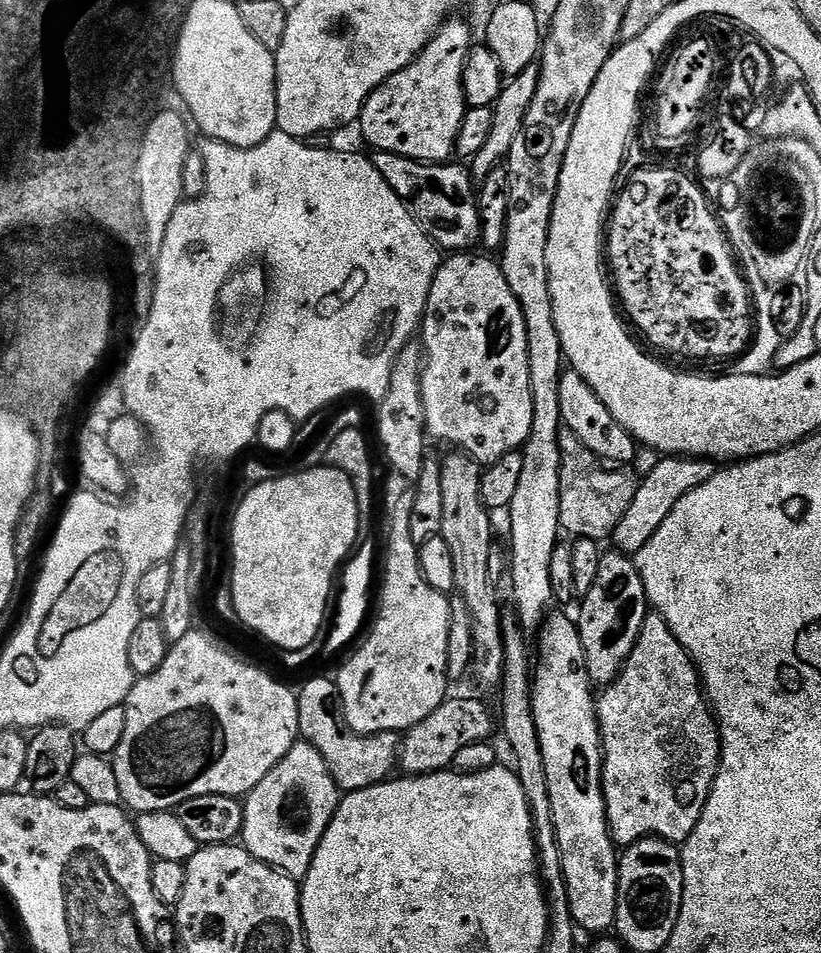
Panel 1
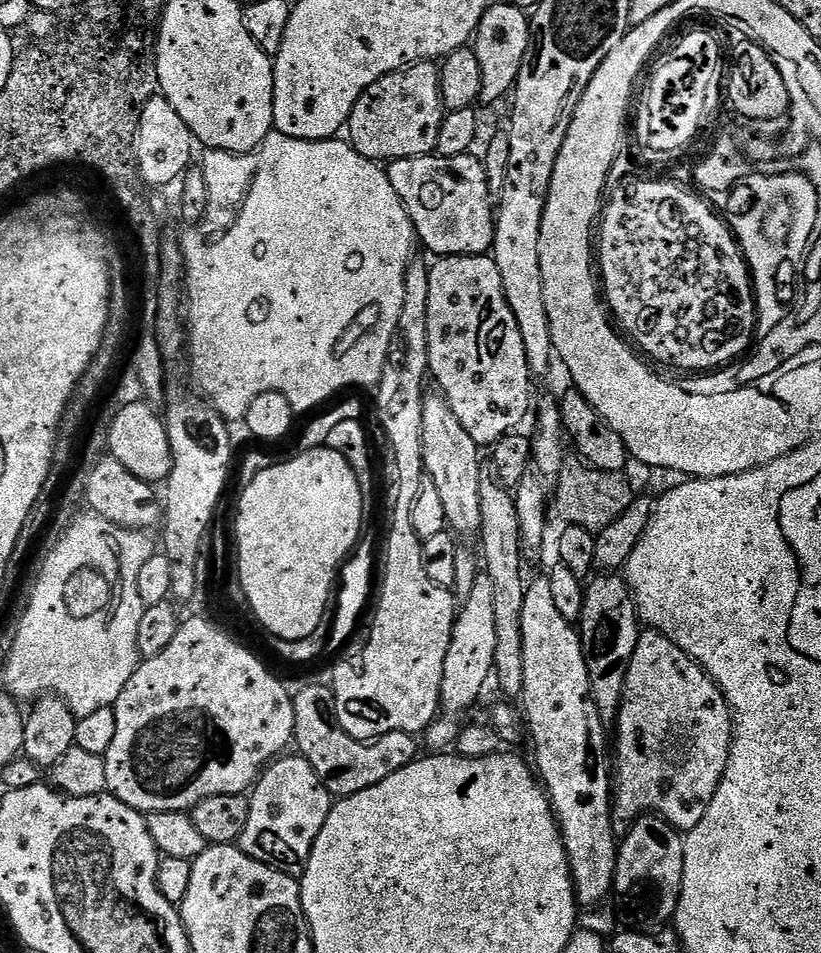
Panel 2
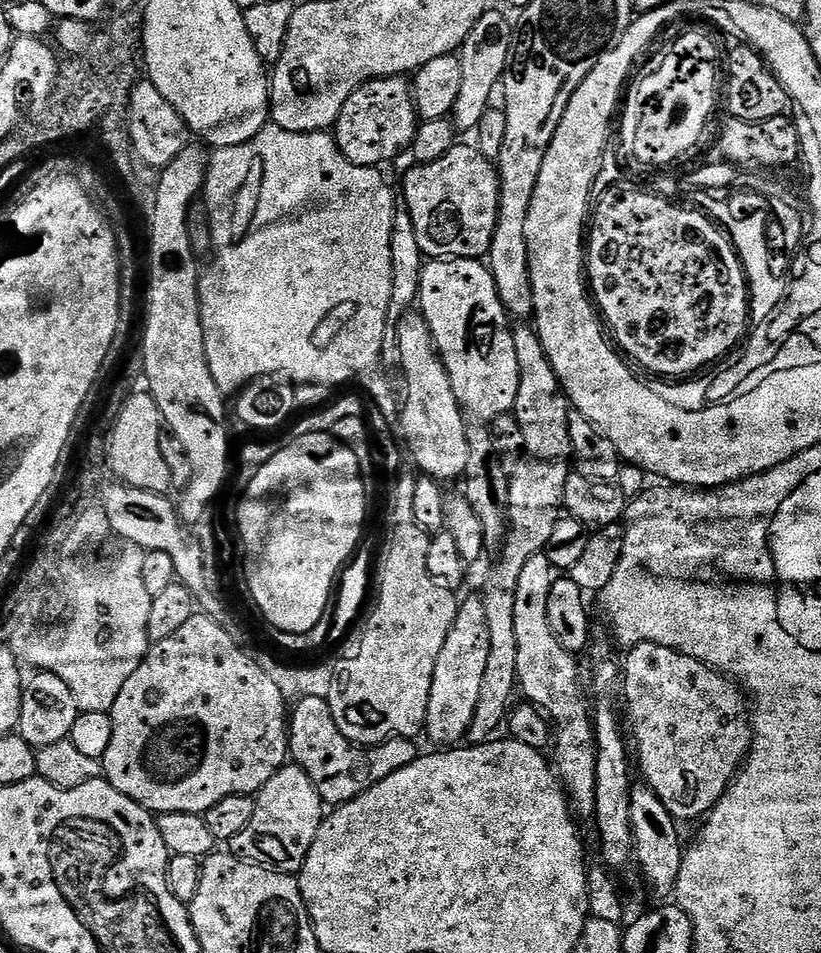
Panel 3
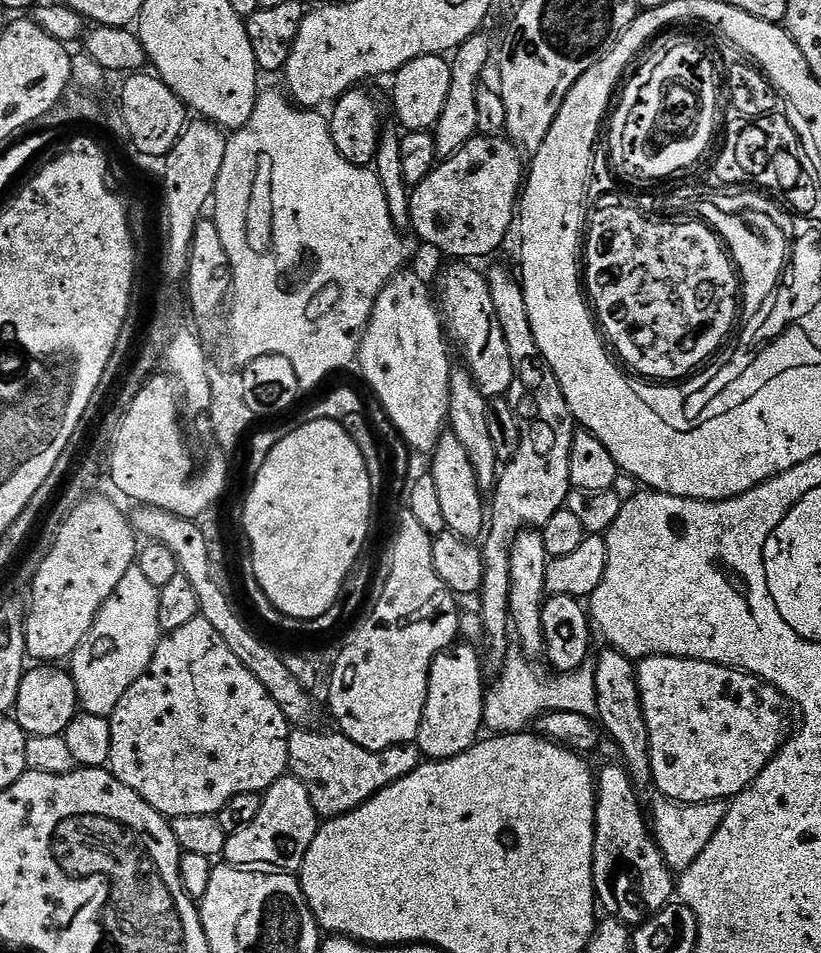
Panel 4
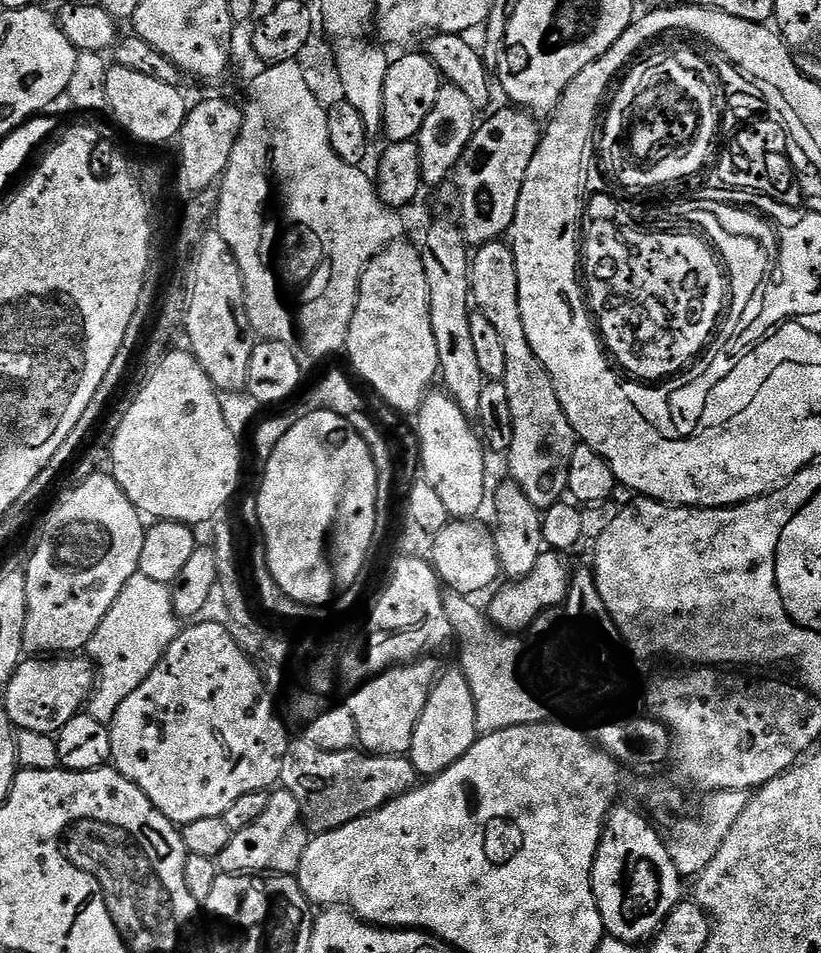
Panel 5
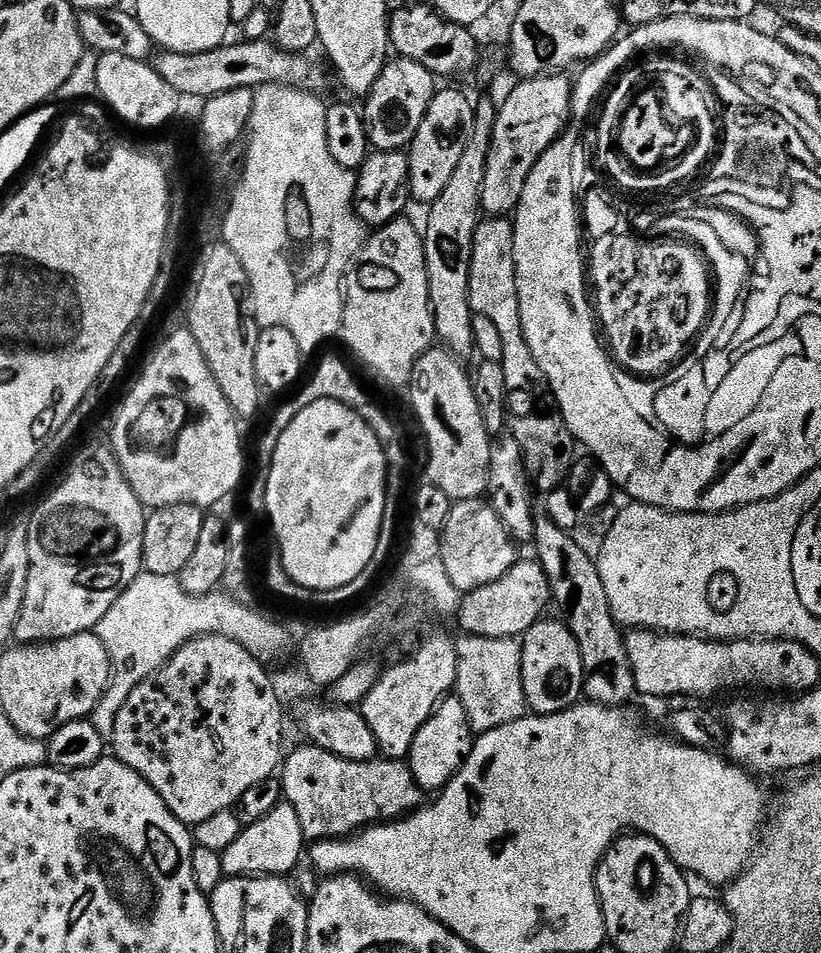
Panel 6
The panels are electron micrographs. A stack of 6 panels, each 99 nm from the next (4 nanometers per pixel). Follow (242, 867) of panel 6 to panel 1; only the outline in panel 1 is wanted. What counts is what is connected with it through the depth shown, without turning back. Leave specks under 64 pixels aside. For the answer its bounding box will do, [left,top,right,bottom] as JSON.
[243,742,342,881]

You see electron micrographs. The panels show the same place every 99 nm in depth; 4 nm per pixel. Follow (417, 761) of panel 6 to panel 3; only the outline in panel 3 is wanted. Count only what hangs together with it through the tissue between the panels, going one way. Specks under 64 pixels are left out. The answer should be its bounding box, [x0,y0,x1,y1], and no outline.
[424,595,490,748]

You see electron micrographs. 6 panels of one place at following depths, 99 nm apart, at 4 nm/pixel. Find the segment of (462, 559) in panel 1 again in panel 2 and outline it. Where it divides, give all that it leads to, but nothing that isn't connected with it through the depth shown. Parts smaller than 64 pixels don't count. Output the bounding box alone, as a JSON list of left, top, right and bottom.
[422,394,482,533]

